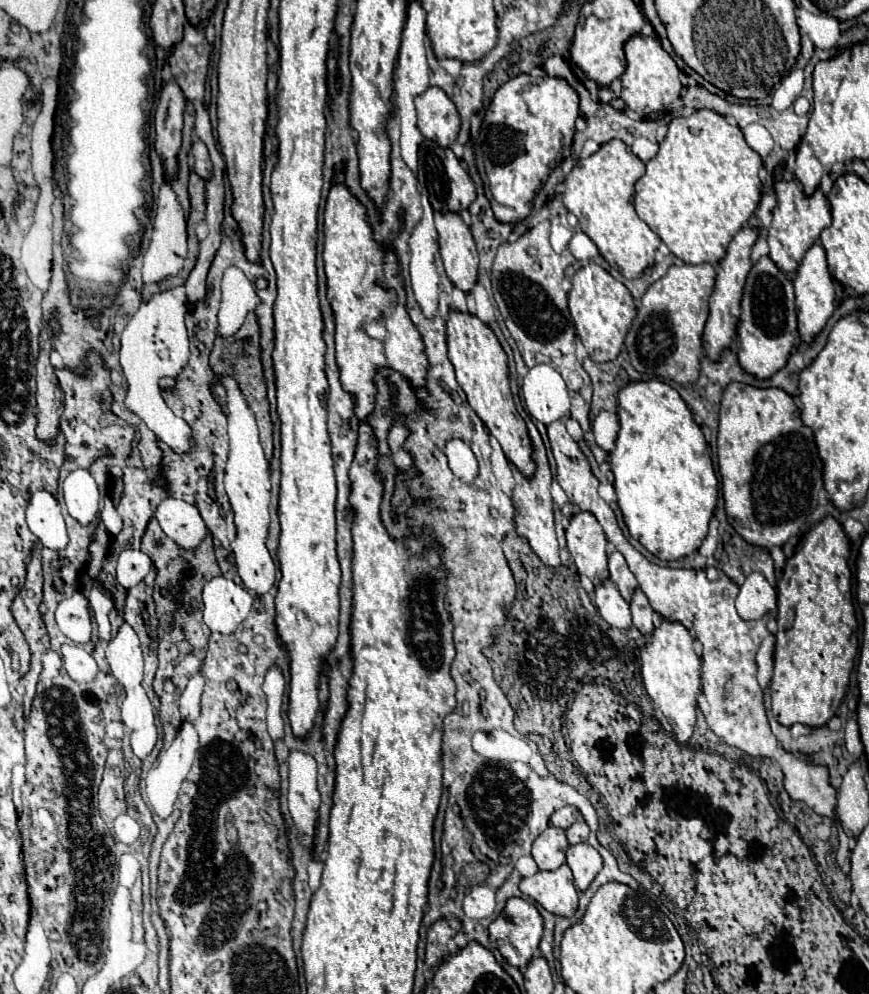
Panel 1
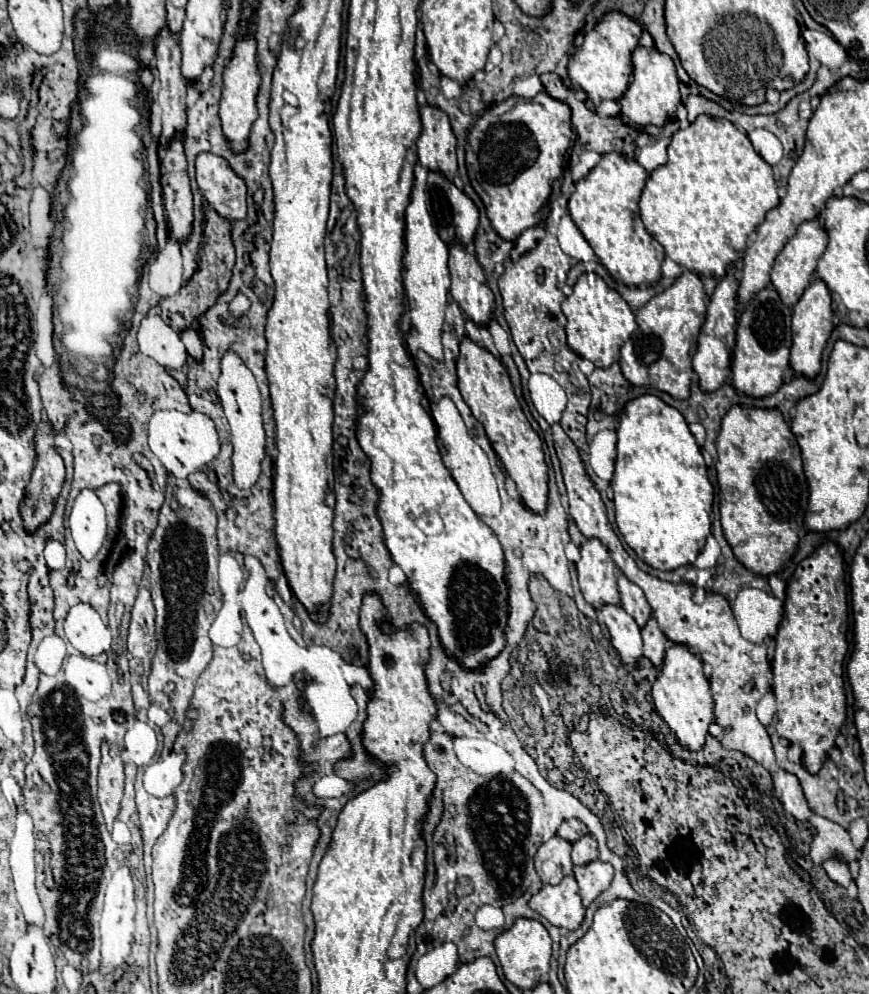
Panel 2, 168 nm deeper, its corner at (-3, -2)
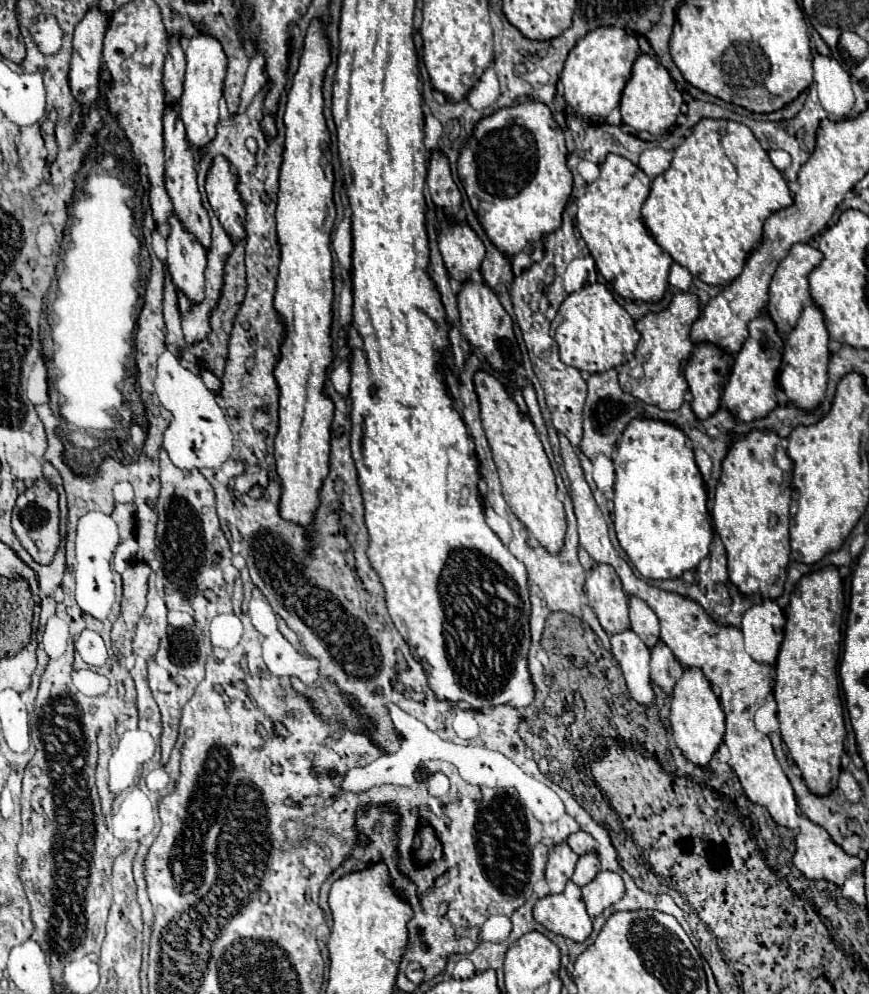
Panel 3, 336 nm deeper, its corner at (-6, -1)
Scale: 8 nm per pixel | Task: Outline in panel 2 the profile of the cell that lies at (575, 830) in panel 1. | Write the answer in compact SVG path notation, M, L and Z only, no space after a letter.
M586 834L578 842L574 842L572 846L574 846L572 848L572 862L576 866L584 866L584 864L598 860L598 844L594 842L594 836Z

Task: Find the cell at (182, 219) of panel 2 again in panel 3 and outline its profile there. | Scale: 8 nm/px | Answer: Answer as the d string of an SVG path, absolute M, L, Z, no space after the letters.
M177 215L169 217L167 235L167 271L173 277L175 289L183 291L189 301L203 301L203 271L205 271L205 249L177 225Z

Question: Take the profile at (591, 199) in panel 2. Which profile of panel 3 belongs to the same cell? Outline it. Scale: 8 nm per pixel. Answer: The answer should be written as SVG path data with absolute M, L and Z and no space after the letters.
M609 155L601 165L599 179L585 185L585 193L577 199L575 227L585 239L597 269L621 297L659 301L667 291L667 273L673 259L655 243L643 223L641 207L649 189L651 179L637 165L625 157Z

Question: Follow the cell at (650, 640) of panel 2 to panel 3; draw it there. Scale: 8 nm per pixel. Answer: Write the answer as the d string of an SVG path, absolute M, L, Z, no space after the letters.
M659 639L657 645L653 645L653 649L651 649L651 679L653 679L653 683L657 683L665 693L671 693L681 671L683 671L683 667L675 659L673 651Z

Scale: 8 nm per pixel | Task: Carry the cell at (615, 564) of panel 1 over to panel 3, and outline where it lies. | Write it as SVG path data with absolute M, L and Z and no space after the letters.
M629 597L629 619L631 619L631 629L643 639L647 647L653 647L655 641L659 639L659 621L653 609L645 605L639 597Z

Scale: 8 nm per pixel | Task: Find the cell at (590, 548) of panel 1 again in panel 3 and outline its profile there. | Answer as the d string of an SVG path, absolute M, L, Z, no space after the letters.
M597 563L587 573L585 593L591 609L607 633L619 633L629 627L627 595L611 565Z

